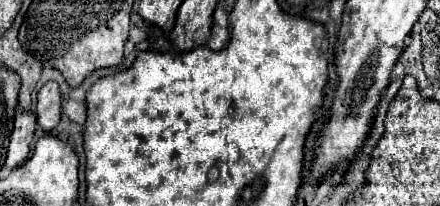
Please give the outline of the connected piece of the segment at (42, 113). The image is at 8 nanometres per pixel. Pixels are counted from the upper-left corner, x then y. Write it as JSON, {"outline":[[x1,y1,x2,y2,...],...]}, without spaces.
{"outline":[[46,82,38,92,38,104,36,104,36,116,38,124,44,132,50,132,60,122,60,90,56,82]]}

